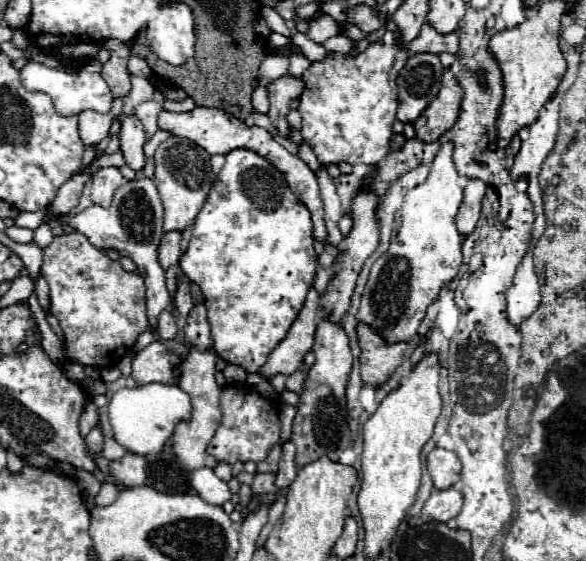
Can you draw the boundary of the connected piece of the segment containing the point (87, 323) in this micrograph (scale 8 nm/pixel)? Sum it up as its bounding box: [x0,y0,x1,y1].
[40,233,146,369]

